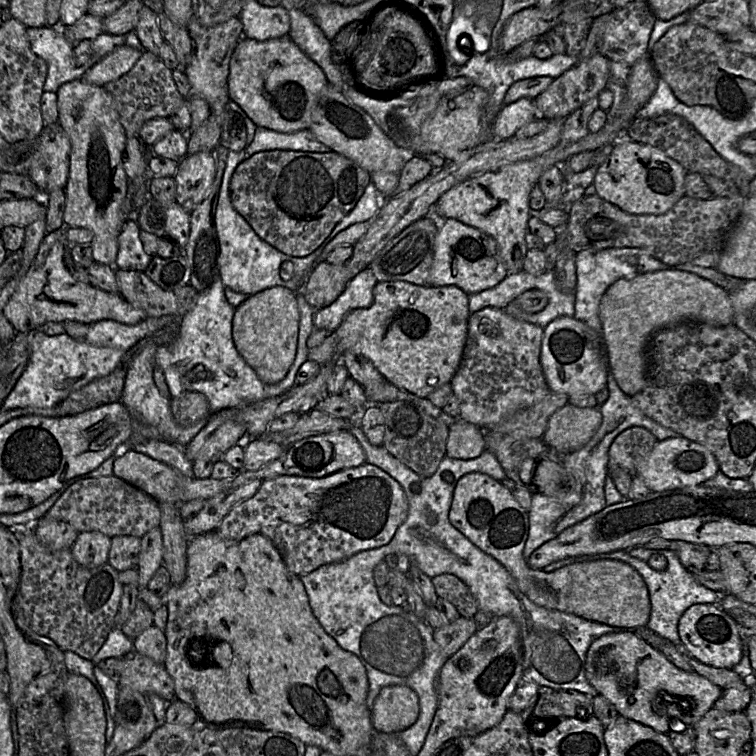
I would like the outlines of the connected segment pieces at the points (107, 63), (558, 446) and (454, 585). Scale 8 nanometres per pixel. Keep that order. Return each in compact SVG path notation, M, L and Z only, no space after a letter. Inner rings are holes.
M126 44L116 47L85 71L81 79L94 86L104 86L128 73L142 54L142 49Z
M568 402L550 417L542 439L557 453L571 454L589 442L601 421L599 407L580 408Z
M440 574L431 578L438 597L450 602L465 618L474 618L478 605L470 588L452 574Z

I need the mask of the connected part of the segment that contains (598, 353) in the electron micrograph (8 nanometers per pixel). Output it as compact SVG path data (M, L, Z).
M558 317L544 328L540 364L545 381L554 393L594 395L607 386L601 337L574 317Z

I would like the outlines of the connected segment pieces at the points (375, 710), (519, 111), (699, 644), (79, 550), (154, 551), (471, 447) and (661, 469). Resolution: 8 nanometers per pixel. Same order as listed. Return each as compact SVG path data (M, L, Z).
M388 685L380 690L370 711L375 731L400 733L418 719L419 699L406 685Z
M521 98L514 103L505 105L492 123L492 139L506 140L528 122L537 119L535 101Z
M699 603L690 606L679 619L678 633L687 651L707 665L733 669L743 656L742 629L717 604Z
M99 531L79 532L71 548L73 558L87 568L108 562L111 538Z
M159 527L153 528L141 537L141 548L137 571L139 590L146 588L156 570L163 564L162 534Z
M457 419L448 428L445 456L469 460L477 458L486 449L484 430L477 425Z
M683 436L657 441L641 463L637 476L641 477L651 492L701 485L719 471L714 455L703 445Z

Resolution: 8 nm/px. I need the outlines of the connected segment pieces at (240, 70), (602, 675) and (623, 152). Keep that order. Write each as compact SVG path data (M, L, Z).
M289 36L258 41L242 37L229 62L228 95L258 126L291 133L309 129L316 102L329 86L325 73Z
M624 630L624 631L621 631L621 632L616 632L616 633L607 633L607 634L604 634L600 637L598 637L597 639L595 639L588 651L587 651L587 654L586 654L586 660L585 660L585 673L586 673L586 678L588 680L588 682L598 691L598 693L602 696L604 696L605 698L607 698L617 709L617 712L619 715L621 716L624 716L626 718L629 718L629 719L632 719L632 720L635 720L643 725L646 725L646 726L649 726L651 728L653 728L654 730L658 731L658 732L661 732L661 733L664 733L664 734L667 734L668 731L671 729L674 729L674 730L678 730L678 729L682 729L683 727L681 728L677 728L676 726L679 726L679 725L684 725L685 728L688 728L688 727L693 727L704 715L705 713L713 707L714 705L714 702L720 697L721 693L722 693L722 688L719 687L718 685L712 683L711 681L709 681L707 678L705 678L704 676L698 674L697 672L687 672L687 671L684 671L680 668L678 668L677 666L675 666L672 662L670 662L662 653L660 653L659 651L657 651L656 649L654 649L651 645L649 645L644 639L642 639L640 636L637 635L637 633L634 631L634 630Z
M621 139L605 161L598 166L593 184L596 194L624 212L660 215L671 209L684 195L687 172L661 150L630 139Z

